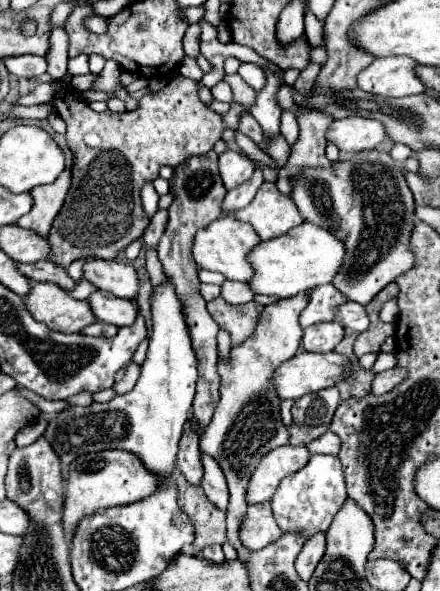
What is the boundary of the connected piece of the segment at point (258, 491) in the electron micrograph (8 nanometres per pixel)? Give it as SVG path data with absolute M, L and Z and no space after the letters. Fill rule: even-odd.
M278 446L270 450L258 466L254 468L248 488L246 488L246 502L248 504L258 504L264 500L272 498L272 492L276 492L280 480L298 468L302 468L308 462L308 448L306 446Z

